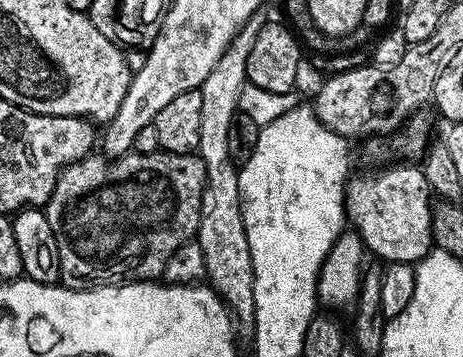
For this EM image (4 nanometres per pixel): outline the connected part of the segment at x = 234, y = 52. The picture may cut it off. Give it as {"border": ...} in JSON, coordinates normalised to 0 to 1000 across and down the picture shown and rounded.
{"border":[[[549,48],[525,76],[499,115],[495,132],[458,193],[454,213],[438,227],[430,246],[438,272],[434,347],[430,347],[430,406],[425,423],[443,457],[443,538],[434,543],[434,616],[421,675],[438,697],[443,768],[449,801],[467,815],[471,832],[490,852],[505,896],[521,905],[529,922],[544,919],[551,877],[551,776],[542,742],[542,697],[533,686],[533,641],[525,630],[521,594],[521,555],[516,552],[516,468],[503,454],[499,429],[490,417],[490,373],[499,373],[503,333],[516,319],[518,263],[533,235],[533,157],[542,151],[542,126],[551,126],[551,104],[559,104],[566,56]]]}

